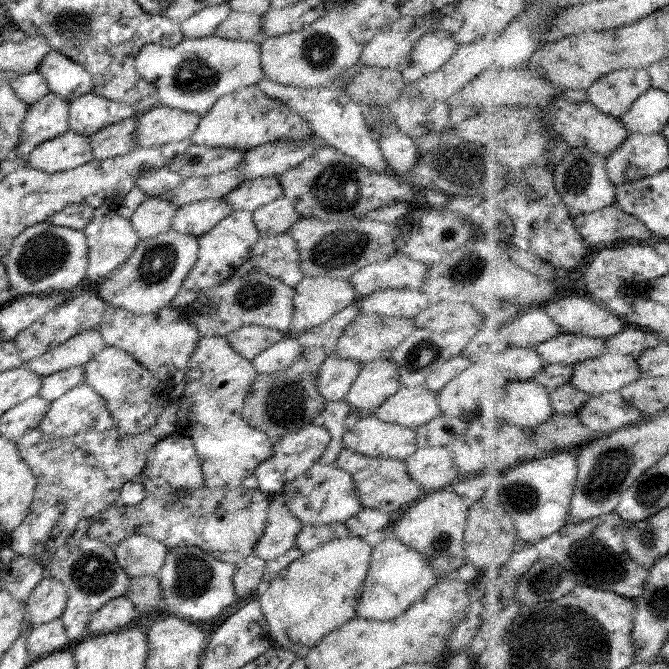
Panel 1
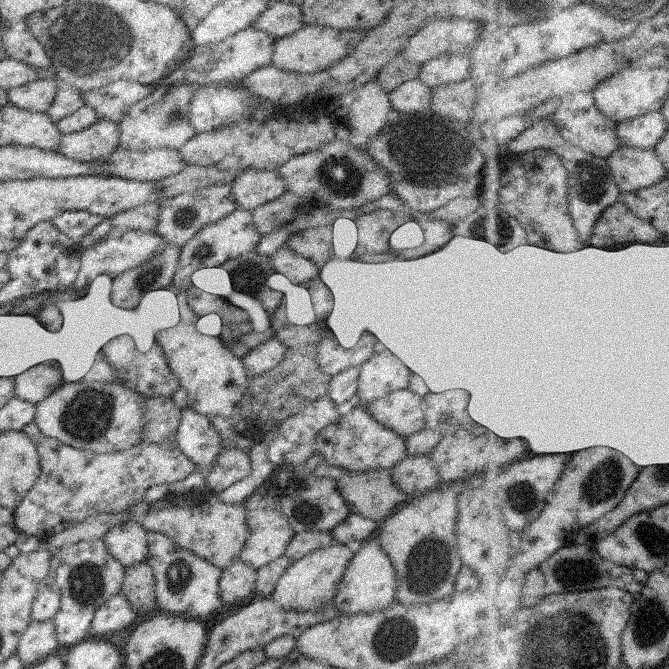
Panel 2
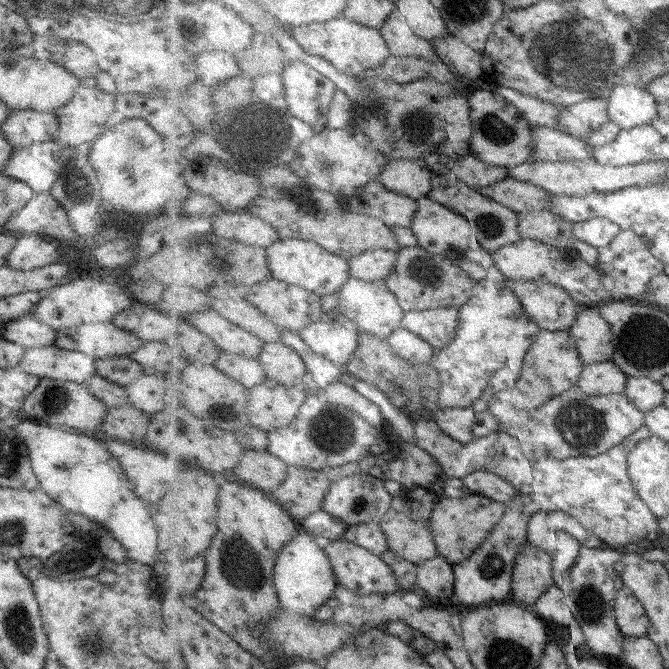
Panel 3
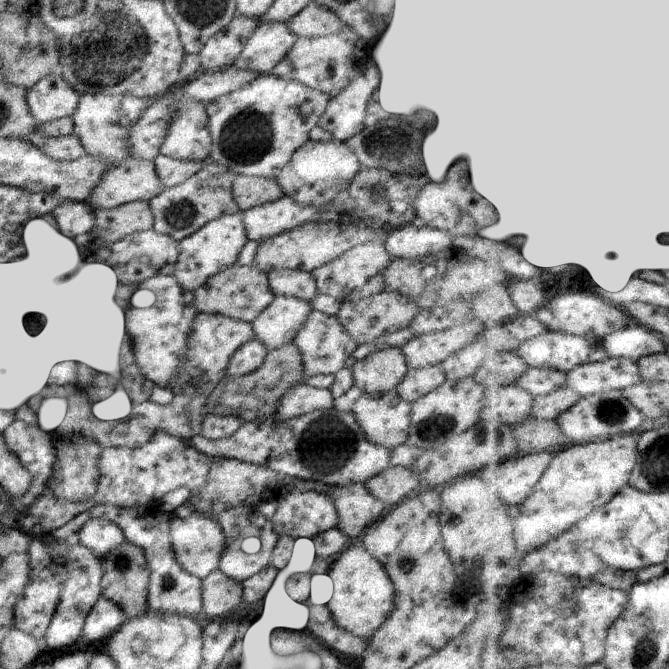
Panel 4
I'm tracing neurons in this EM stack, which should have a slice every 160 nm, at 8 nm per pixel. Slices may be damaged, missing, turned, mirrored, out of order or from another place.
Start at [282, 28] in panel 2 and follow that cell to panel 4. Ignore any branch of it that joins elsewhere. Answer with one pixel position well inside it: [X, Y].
[316, 21]

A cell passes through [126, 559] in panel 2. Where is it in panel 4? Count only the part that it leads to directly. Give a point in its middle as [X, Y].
[101, 536]

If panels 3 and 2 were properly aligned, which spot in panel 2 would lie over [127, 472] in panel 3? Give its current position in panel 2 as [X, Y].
[537, 483]

